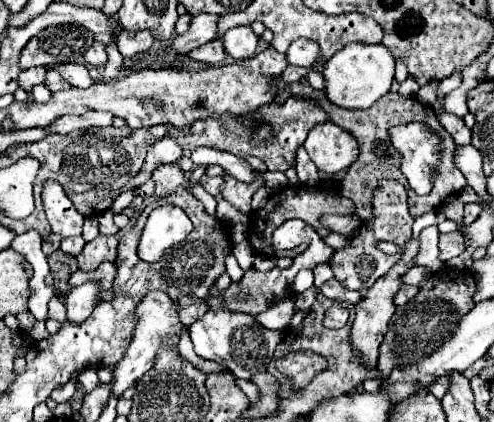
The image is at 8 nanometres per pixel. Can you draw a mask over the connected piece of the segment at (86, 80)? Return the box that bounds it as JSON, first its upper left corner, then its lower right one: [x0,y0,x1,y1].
[50,63,95,89]

